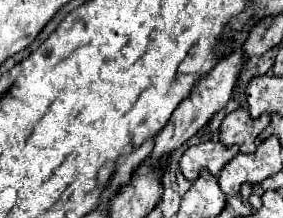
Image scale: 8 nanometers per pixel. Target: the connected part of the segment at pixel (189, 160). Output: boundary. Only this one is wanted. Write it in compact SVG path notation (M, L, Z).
M206 141L206 143L192 145L184 151L184 155L180 157L180 169L188 181L194 181L198 179L202 169L208 169L212 175L218 175L222 167L230 163L236 155L238 155L236 145L226 147L220 141L218 143Z

